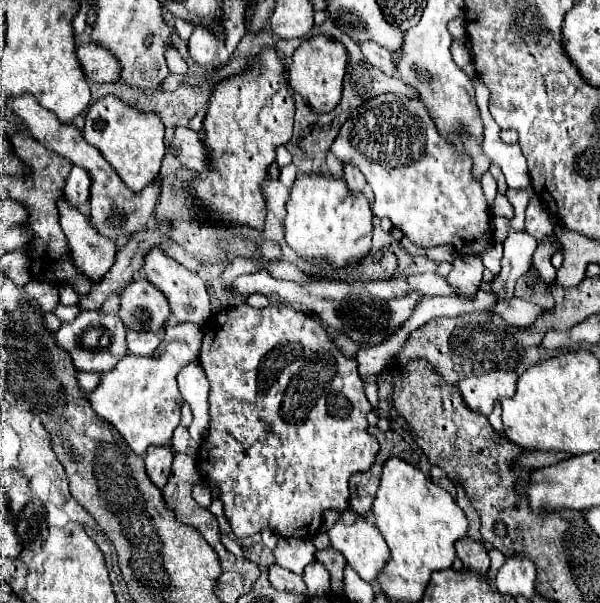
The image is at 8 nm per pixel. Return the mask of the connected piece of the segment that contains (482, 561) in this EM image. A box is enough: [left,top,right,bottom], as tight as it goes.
[456,536,490,576]

